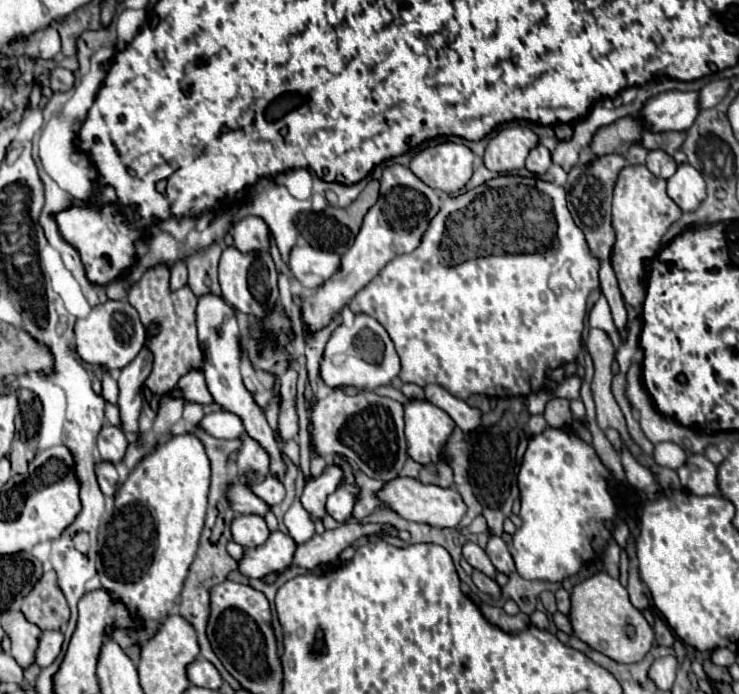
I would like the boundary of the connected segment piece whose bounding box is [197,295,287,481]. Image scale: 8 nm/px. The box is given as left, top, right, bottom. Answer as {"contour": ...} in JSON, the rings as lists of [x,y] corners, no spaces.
{"contour":[[[205,295],[197,303],[197,327],[199,327],[199,341],[201,341],[201,347],[205,353],[203,375],[205,375],[209,393],[225,411],[231,411],[243,419],[243,425],[245,425],[245,431],[249,433],[249,437],[253,437],[265,449],[265,453],[269,453],[269,459],[271,459],[269,471],[273,473],[273,477],[283,481],[283,477],[287,473],[287,465],[277,447],[273,429],[269,427],[261,407],[253,401],[251,393],[245,389],[241,375],[239,375],[241,349],[239,349],[239,325],[235,319],[235,309],[215,295]]]}

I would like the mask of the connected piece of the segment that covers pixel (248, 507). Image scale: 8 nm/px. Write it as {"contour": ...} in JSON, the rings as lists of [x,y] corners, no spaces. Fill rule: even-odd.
{"contour":[[[239,483],[229,489],[229,501],[231,501],[231,509],[241,515],[265,517],[269,513],[269,505],[265,505],[265,501],[261,501],[253,491],[245,489]]]}

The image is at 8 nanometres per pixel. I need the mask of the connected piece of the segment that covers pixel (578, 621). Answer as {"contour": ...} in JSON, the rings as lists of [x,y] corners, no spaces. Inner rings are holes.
{"contour":[[[595,573],[573,587],[571,593],[571,625],[575,637],[589,643],[595,651],[619,663],[637,663],[653,645],[653,631],[647,619],[629,603],[627,589],[607,573]]]}

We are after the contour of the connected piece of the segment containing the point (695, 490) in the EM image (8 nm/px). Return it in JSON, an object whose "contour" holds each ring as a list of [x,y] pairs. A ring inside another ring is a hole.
{"contour":[[[691,455],[683,467],[677,469],[681,485],[693,495],[721,495],[717,485],[717,465],[705,455]]]}

